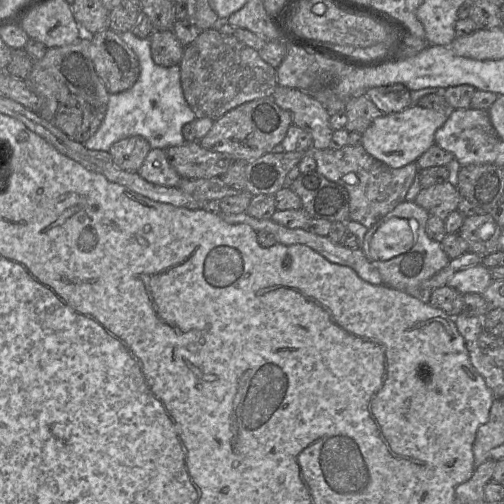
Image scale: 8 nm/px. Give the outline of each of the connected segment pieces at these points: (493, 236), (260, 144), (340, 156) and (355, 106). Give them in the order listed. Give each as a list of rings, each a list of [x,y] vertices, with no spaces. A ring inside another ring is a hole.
[[[483,213],[466,217],[457,233],[466,241],[468,252],[485,256],[498,250],[501,232],[492,215]]]
[[[272,97],[261,98],[244,103],[214,121],[210,131],[199,143],[203,148],[222,153],[234,161],[251,162],[280,144],[291,125],[290,112],[280,108]]]
[[[346,145],[341,149],[314,149],[316,171],[343,186],[349,194],[349,219],[371,228],[381,217],[405,201],[414,178],[419,173],[415,162],[392,168],[370,155],[362,145]]]
[[[365,93],[348,99],[345,111],[347,122],[344,129],[349,133],[357,131],[363,134],[371,123],[383,114]]]

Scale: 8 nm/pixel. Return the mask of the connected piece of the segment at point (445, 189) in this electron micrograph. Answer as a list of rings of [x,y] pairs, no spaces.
[[[445,181],[422,188],[414,201],[431,216],[445,220],[451,212],[458,209],[461,198],[458,188]]]

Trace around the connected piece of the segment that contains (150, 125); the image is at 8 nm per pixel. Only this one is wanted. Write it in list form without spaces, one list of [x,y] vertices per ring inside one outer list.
[[[132,31],[118,35],[137,56],[140,67],[139,78],[130,89],[117,94],[110,94],[107,111],[102,124],[96,133],[82,144],[91,150],[109,151],[115,142],[131,136],[144,137],[152,149],[159,148],[166,150],[169,147],[183,144],[185,139],[182,134],[182,128],[185,124],[193,122],[196,116],[187,104],[182,92],[180,66],[163,67],[155,64],[151,56],[150,36],[146,39],[140,39]]]

